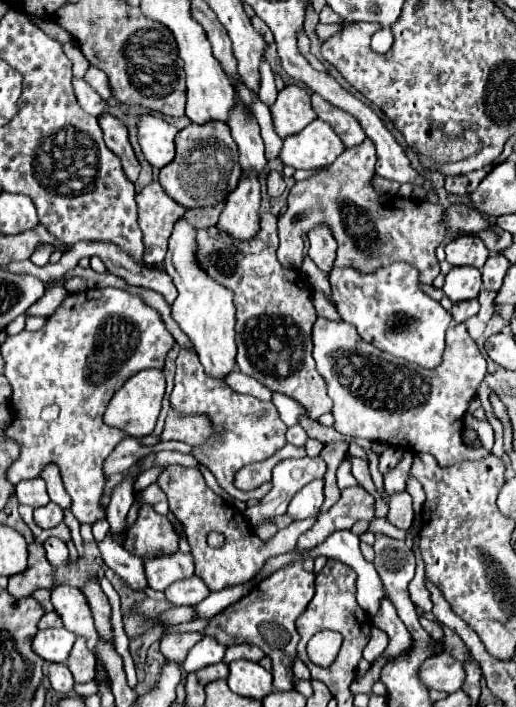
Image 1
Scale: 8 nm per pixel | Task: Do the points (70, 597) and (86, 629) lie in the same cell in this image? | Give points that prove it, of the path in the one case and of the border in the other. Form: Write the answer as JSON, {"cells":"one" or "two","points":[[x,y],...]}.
{"cells":"one","points":[[75,625]]}

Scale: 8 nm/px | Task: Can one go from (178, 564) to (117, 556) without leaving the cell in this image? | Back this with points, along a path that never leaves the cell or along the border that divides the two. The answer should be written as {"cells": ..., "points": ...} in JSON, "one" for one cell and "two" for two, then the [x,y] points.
{"cells":"two","points":[[144,560],[144,574],[147,576],[148,585]]}

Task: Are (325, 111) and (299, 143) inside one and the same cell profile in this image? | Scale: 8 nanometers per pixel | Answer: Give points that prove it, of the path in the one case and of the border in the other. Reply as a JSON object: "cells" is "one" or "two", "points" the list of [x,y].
{"cells":"two","points":[[316,118],[321,119],[321,121],[326,121],[335,130],[335,133],[342,139],[343,145],[345,146],[346,150]]}

